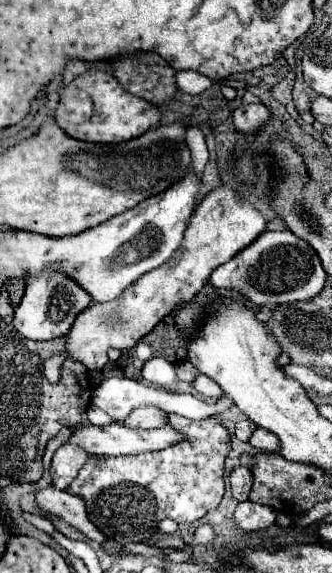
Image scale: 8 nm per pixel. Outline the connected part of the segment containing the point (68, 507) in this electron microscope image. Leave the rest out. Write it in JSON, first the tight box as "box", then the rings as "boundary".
{"box":[36,487,106,543],"boundary":[[[46,487],[36,495],[36,505],[42,513],[66,521],[70,527],[84,533],[88,539],[96,543],[106,541],[106,537],[88,519],[84,501],[78,495],[72,495],[68,491],[58,491],[54,487]]]}

